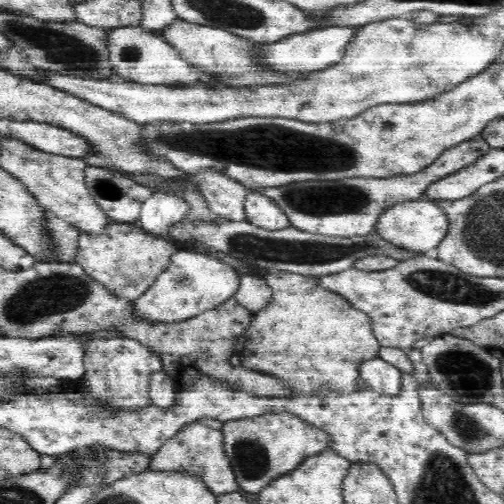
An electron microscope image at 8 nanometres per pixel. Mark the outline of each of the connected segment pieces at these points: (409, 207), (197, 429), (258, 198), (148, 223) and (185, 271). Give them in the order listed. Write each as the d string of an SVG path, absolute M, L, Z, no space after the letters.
M422 197L418 200L391 206L380 216L374 231L378 231L388 242L407 247L408 250L423 251L426 254L436 250L443 238L447 236L449 228L450 221L446 211L438 206L434 200L427 200Z
M198 421L184 426L172 438L169 438L158 452L154 453L147 469L190 471L190 473L199 475L199 478L206 483L208 490L216 495L240 490L239 483L236 482L235 474L231 469L231 462L225 454L221 430L212 429Z
M250 191L247 194L244 210L245 220L256 226L270 230L280 230L290 226L288 217L276 204L257 192Z
M152 193L142 204L138 224L144 231L165 238L166 230L188 216L190 203L174 194Z
M177 250L169 259L169 267L162 272L149 290L135 300L140 319L146 321L176 322L195 317L218 308L239 292L240 276L234 267L218 257L200 250Z

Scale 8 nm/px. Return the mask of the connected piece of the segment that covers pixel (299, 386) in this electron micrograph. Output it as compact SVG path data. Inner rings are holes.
M273 270L266 282L273 291L272 302L256 312L250 321L246 334L249 334L251 340L246 352L238 354L241 366L250 368L252 372L276 376L295 394L304 397L316 395L317 388L322 385L332 387L334 392L356 391L359 366L364 361L376 357L381 348L375 338L372 318L359 308L352 307L342 295L323 287L319 283L319 278ZM248 351L252 351L254 356L247 356Z

